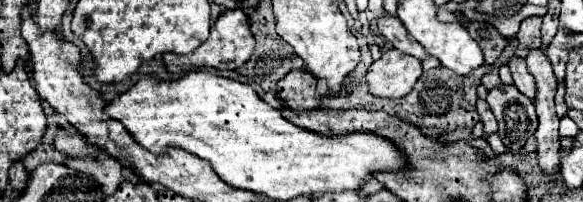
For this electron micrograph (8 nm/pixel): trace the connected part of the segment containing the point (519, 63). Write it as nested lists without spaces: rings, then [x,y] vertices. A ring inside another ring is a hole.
[[[514,56],[514,58],[510,58],[510,64],[508,64],[508,66],[510,66],[510,70],[512,70],[516,88],[518,88],[524,96],[528,96],[530,100],[534,100],[534,98],[536,98],[536,80],[534,80],[534,76],[528,72],[524,58]]]

